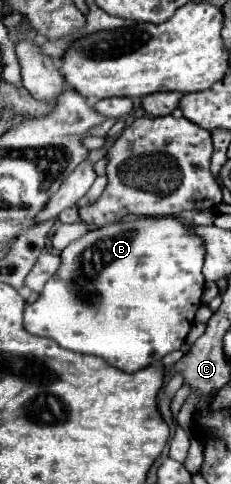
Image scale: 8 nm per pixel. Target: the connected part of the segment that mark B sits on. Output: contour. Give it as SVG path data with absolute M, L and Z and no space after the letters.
M164 218L164 220L136 220L136 222L126 222L126 224L110 224L110 226L102 226L102 228L94 228L88 234L84 234L82 238L70 242L62 254L62 264L56 270L54 278L50 278L44 286L44 290L40 292L38 300L26 306L24 312L24 326L28 332L38 334L38 336L46 336L56 340L62 348L72 350L72 352L80 352L80 354L94 354L104 358L110 366L116 366L118 370L124 372L138 372L146 366L150 366L152 362L162 360L168 352L180 350L186 334L190 330L190 322L194 322L196 310L200 308L200 298L204 292L204 276L202 276L202 264L204 264L204 244L198 236L194 236L190 232L190 226L174 220L174 218Z

